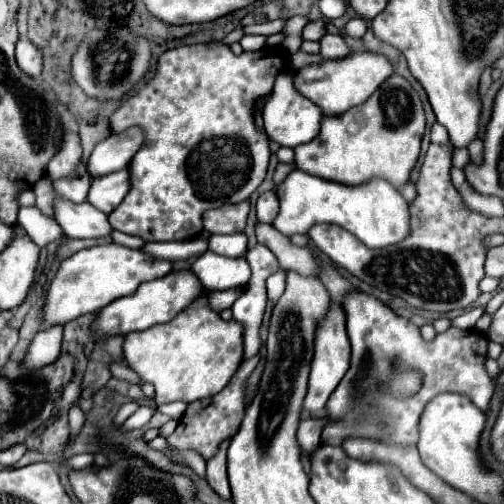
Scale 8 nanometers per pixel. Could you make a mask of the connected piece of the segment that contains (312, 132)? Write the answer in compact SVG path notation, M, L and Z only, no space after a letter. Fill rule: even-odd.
M289 70L281 72L277 76L273 92L263 108L263 124L265 124L265 132L269 134L269 138L275 140L277 144L289 146L289 148L311 142L321 130L321 118L323 118L323 112L319 110L319 106L315 106L309 98L301 96L295 90L292 72Z

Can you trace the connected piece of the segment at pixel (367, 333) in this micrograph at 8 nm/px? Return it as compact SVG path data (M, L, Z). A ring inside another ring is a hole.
M363 292L347 294L343 308L347 314L347 334L351 340L351 366L327 402L329 420L323 428L321 444L341 446L343 438L375 438L379 442L397 444L397 446L417 446L419 418L421 418L427 402L443 392L463 394L463 396L471 398L471 402L483 412L489 408L489 400L491 400L495 386L485 370L485 360L487 360L487 336L485 334L481 334L475 328L461 330L461 328L451 326L443 334L437 334L433 340L425 342L419 334L419 328L413 322L397 316L389 306L379 302L375 296L369 296ZM393 366L417 370L421 374L421 388L419 388L419 392L415 392L415 396L395 398L385 386L379 386L379 384L389 382Z

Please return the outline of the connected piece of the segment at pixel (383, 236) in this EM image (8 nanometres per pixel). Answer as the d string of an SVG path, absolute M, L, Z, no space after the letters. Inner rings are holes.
M293 170L283 184L277 186L281 210L273 220L273 226L285 234L307 234L315 224L337 224L355 234L367 248L379 250L399 244L409 234L409 202L383 180L371 180L361 186L343 186L311 176L303 170Z

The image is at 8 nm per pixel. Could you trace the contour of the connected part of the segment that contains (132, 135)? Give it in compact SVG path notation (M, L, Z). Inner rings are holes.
M131 126L119 134L111 134L95 146L87 162L87 172L91 176L105 176L123 170L129 166L139 146L143 146L143 130L139 130L139 126Z

